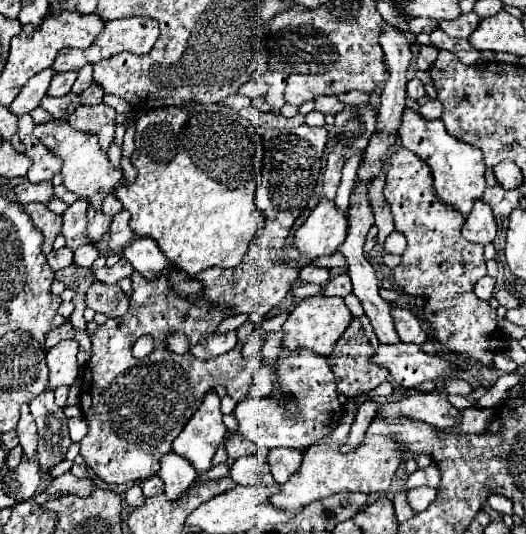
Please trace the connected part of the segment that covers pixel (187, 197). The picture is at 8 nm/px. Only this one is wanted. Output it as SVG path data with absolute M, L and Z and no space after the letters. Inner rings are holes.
M201 104L195 108L155 108L155 110L147 110L141 112L135 120L135 146L137 150L131 156L133 166L137 168L139 176L133 184L129 186L119 186L115 190L117 198L123 202L123 208L127 208L131 212L131 230L135 230L135 234L139 236L149 236L153 238L159 248L163 250L163 254L167 256L169 262L177 264L183 272L187 272L189 276L195 276L197 272L217 266L217 268L233 268L237 264L243 262L245 254L249 252L249 244L253 242L253 238L257 236L257 232L265 226L265 214L255 206L255 168L259 166L261 158L263 158L263 138L261 134L253 128L253 124L245 118L241 118L235 110L231 110L229 106L223 104Z

